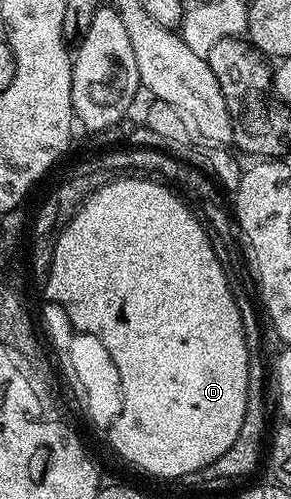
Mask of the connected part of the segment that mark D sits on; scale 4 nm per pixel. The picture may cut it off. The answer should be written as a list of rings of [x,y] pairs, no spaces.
[[[137,177],[111,178],[99,189],[99,191],[93,191],[93,193],[87,197],[86,202],[78,208],[78,212],[66,222],[66,228],[59,233],[58,240],[54,246],[52,265],[50,266],[50,272],[44,277],[44,283],[46,283],[45,298],[52,302],[56,302],[63,307],[64,312],[70,318],[70,323],[75,331],[84,334],[91,334],[92,337],[98,337],[100,341],[103,342],[104,348],[111,355],[111,359],[116,365],[116,371],[119,374],[119,385],[122,386],[122,408],[120,409],[119,415],[115,417],[114,423],[109,426],[108,434],[110,434],[110,443],[114,446],[115,453],[118,454],[124,462],[131,463],[132,466],[139,467],[140,470],[147,471],[150,475],[159,475],[162,479],[178,479],[181,475],[183,478],[188,477],[197,471],[203,471],[205,467],[212,465],[212,461],[216,461],[216,457],[228,453],[228,445],[232,445],[232,441],[236,441],[236,437],[240,433],[240,425],[244,425],[244,413],[246,412],[246,406],[248,405],[248,381],[250,380],[250,357],[252,353],[246,344],[244,325],[242,324],[242,318],[240,317],[240,309],[236,309],[234,294],[230,288],[229,281],[226,280],[224,269],[220,265],[220,261],[212,249],[210,238],[206,236],[205,229],[200,225],[200,221],[195,217],[193,211],[187,207],[181,195],[174,194],[169,187],[166,187],[163,183],[155,183],[153,179],[140,179]]]

